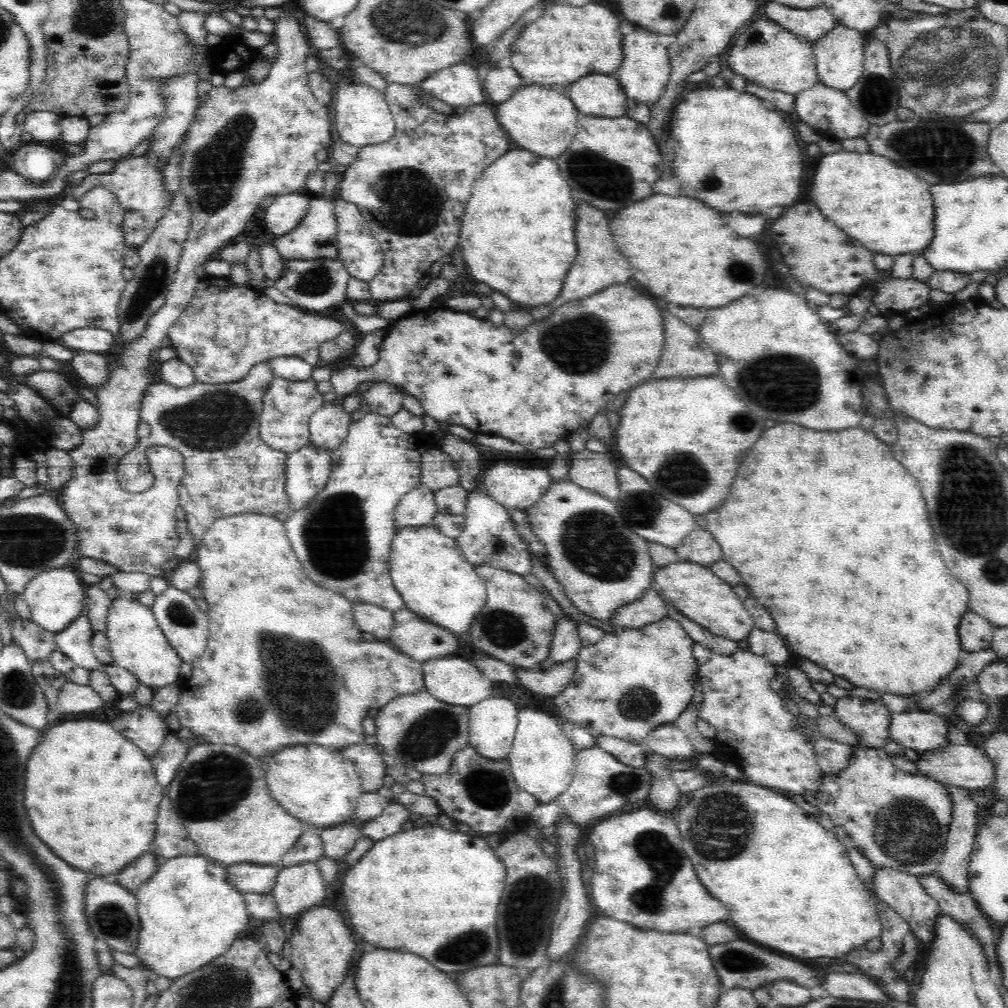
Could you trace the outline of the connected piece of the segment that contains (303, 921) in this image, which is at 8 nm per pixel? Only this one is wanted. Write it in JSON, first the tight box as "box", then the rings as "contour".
{"box":[287,906,356,1004],"contour":[[[326,906],[305,910],[296,920],[292,938],[287,945],[288,959],[296,970],[301,972],[311,998],[320,1003],[326,1004],[338,986],[344,982],[352,954],[356,950],[356,940],[346,920],[344,913]]]}

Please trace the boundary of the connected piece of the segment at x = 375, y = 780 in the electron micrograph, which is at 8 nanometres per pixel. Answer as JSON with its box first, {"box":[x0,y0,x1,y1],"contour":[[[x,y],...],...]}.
{"box":[340,742,387,793],"contour":[[[362,742],[341,747],[340,751],[348,760],[355,763],[357,775],[365,792],[374,793],[384,786],[383,778],[387,775],[387,770],[378,746]]]}

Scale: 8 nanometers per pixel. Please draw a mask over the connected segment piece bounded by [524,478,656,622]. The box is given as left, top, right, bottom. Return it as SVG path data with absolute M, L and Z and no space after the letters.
M569 478L552 483L542 498L524 509L532 531L544 544L549 570L563 586L566 596L582 614L609 622L620 606L636 602L642 594L654 585L653 574L656 566L650 553L650 542L631 532L616 508L616 503L601 494L578 486Z

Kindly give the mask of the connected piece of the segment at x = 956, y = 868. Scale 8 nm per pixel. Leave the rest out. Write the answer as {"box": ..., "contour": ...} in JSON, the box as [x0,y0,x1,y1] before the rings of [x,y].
{"box":[935,784,978,894],"contour":[[[944,784],[944,787],[946,787],[946,791],[952,796],[952,822],[948,830],[944,854],[940,858],[940,863],[935,873],[941,877],[941,880],[946,885],[950,885],[955,892],[966,894],[969,893],[968,866],[970,865],[975,836],[977,834],[978,820],[976,818],[976,810],[978,810],[978,807],[976,801],[969,794],[967,797],[958,794],[960,786]]]}

